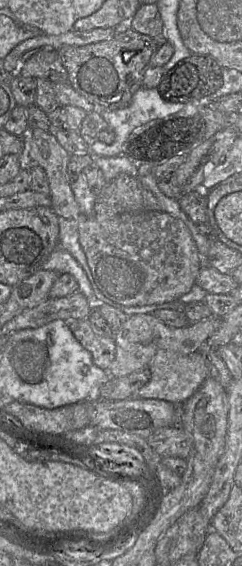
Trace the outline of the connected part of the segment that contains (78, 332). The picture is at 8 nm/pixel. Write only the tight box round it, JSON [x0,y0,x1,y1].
[65,319,115,370]

